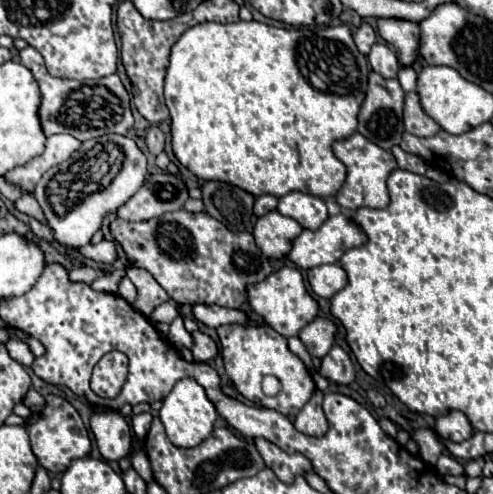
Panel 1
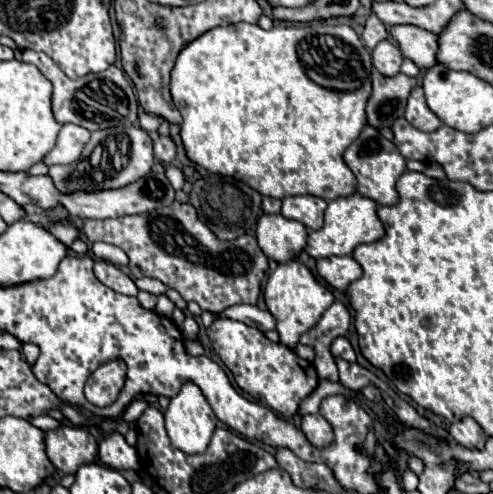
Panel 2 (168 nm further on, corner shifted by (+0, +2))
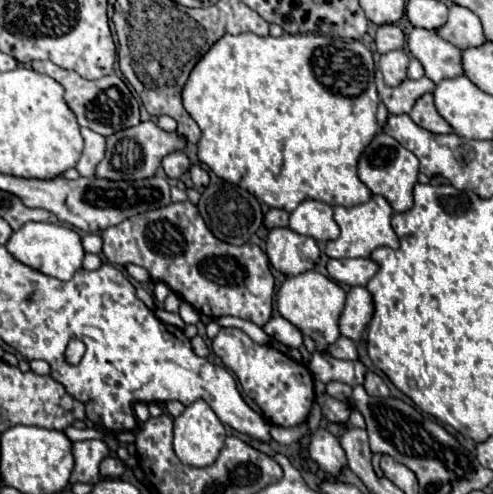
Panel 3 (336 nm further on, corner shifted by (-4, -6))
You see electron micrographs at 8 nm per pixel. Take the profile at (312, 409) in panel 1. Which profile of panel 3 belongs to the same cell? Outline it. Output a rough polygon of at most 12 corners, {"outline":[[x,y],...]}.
{"outline":[[328,430],[312,436],[310,458],[338,476],[348,464],[338,438]]}

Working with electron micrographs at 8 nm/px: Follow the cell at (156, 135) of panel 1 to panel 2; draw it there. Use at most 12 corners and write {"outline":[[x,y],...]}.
{"outline":[[170,136],[154,140],[154,156],[160,162],[172,162],[176,146]]}

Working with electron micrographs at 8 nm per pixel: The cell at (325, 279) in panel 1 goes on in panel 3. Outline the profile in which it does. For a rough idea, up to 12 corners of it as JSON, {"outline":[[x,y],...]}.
{"outline":[[370,258],[330,260],[342,286],[366,286],[378,264]]}

